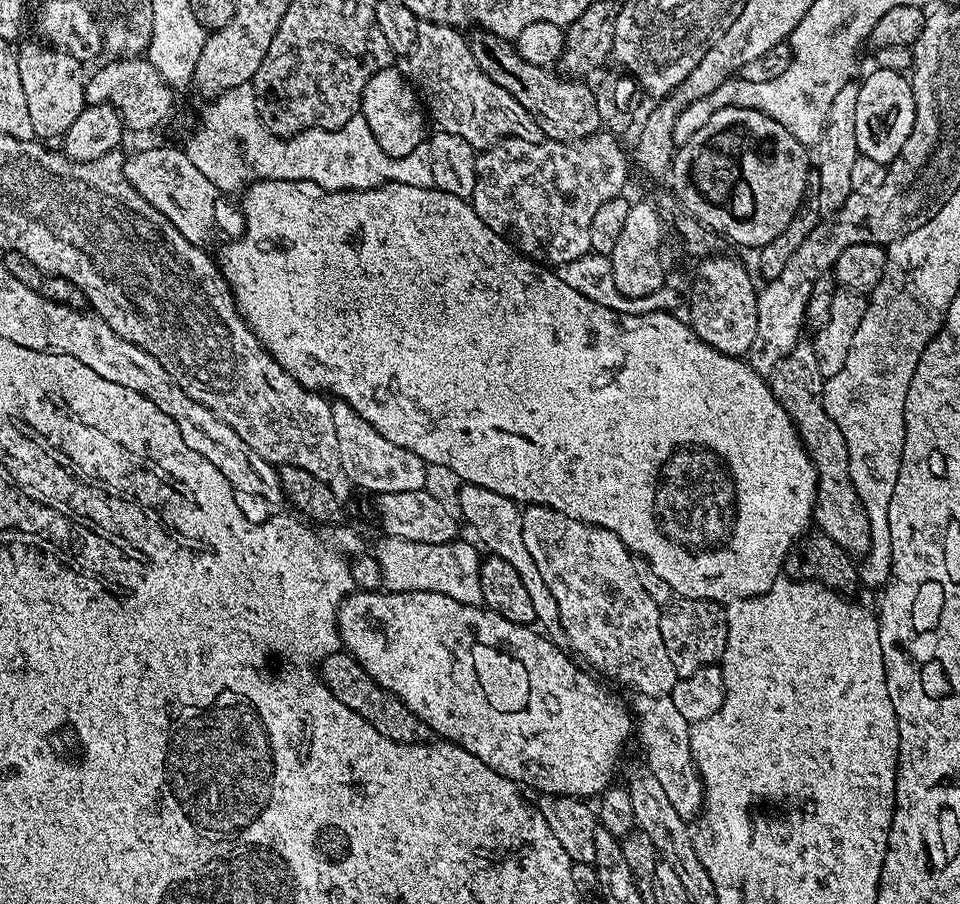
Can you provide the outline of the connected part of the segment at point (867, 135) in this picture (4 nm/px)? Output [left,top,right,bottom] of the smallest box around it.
[854,67,916,158]

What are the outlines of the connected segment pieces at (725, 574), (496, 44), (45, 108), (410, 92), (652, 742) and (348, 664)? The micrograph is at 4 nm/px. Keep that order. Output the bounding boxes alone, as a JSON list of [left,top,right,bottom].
[[218,180,816,602],[466,30,600,142],[16,42,86,140],[360,66,428,154],[630,695,704,822],[318,651,430,743]]

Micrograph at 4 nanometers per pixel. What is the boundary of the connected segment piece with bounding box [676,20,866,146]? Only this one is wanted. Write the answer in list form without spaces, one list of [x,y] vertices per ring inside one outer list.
[[[816,20],[816,24],[804,24],[796,33],[796,45],[790,48],[792,61],[777,76],[769,75],[762,81],[746,81],[733,78],[708,96],[698,98],[693,104],[686,104],[676,119],[676,138],[683,142],[688,140],[710,122],[710,118],[723,108],[753,108],[778,122],[799,144],[805,146],[819,145],[826,114],[830,114],[830,102],[842,90],[842,86],[853,83],[852,71],[856,68],[856,55],[864,48],[866,41],[860,36],[851,36],[848,24],[840,20],[836,28],[828,28],[824,32],[824,24]]]

